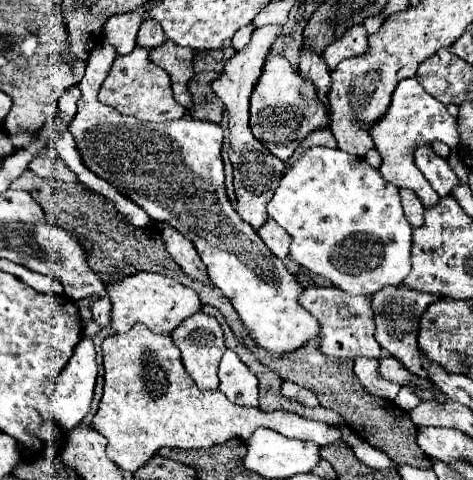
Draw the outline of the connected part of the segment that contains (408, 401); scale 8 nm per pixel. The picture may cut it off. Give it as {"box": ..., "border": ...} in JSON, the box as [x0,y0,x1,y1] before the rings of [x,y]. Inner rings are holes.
{"box":[394,388,420,412],"border":[[[402,388],[402,394],[398,394],[398,396],[394,398],[394,402],[396,402],[402,410],[410,412],[410,410],[414,410],[414,408],[420,404],[420,398],[418,398],[416,394],[412,394],[410,388]]]}

